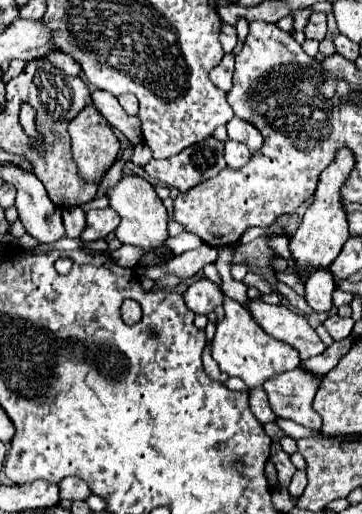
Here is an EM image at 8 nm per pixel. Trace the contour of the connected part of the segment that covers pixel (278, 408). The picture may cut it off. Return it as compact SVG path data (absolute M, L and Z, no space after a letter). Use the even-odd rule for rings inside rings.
M301 368L275 376L263 384L269 394L269 404L279 418L289 418L311 430L321 430L319 414L311 408L313 396L319 388L319 376L313 376Z

